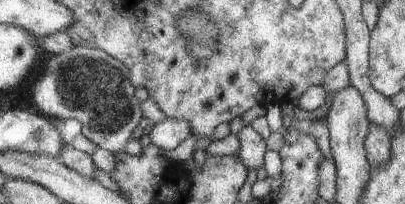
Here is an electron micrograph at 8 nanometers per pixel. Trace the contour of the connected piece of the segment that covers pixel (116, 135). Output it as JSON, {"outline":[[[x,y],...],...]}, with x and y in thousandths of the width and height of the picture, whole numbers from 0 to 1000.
{"outline":[[[175,225],[116,299],[111,358],[81,407],[81,495],[116,574],[198,593],[202,657],[225,701],[284,760],[309,745],[309,711],[351,578],[351,495],[333,475],[331,436],[319,333],[301,299],[252,240]]]}

